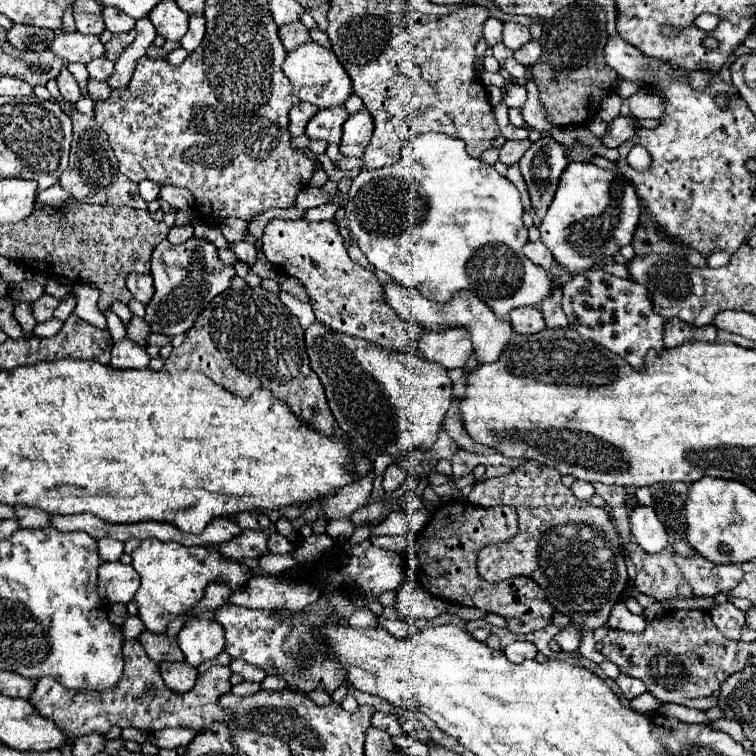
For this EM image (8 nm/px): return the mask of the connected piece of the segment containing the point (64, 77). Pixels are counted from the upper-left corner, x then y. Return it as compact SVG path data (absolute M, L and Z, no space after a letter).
M63 67L63 71L59 73L57 77L57 83L59 83L59 91L61 91L61 97L67 101L67 103L77 103L81 99L81 91L79 91L79 85L75 81L75 77L69 73L69 69Z

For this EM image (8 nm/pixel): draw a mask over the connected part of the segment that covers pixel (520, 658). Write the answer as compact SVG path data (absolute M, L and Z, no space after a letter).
M515 641L515 643L511 643L511 645L505 647L505 655L513 663L523 663L525 659L535 659L537 647L531 645L531 643L527 643L527 641Z

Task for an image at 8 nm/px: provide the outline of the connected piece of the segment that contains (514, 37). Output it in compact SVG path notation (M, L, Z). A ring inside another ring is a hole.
M505 23L503 29L503 45L517 51L519 47L523 47L527 41L531 41L531 33L527 27L519 25L519 23Z

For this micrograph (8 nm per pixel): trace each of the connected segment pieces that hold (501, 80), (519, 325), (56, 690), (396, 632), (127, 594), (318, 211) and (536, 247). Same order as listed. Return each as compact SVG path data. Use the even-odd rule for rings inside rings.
M489 71L481 73L481 81L487 87L505 87L505 83L507 83L507 79L501 73L489 73Z
M517 307L509 313L509 319L519 335L533 335L545 329L543 315L537 307Z
M131 639L123 645L125 669L117 685L107 691L71 691L59 685L53 677L41 677L31 693L31 705L43 713L43 717L55 721L59 729L65 729L67 735L79 737L91 731L107 733L113 725L119 727L137 727L143 731L157 731L165 727L187 727L187 729L207 729L213 721L227 719L227 713L219 709L217 699L231 689L229 667L211 667L201 675L195 687L187 693L173 693L161 679L159 663L153 663L143 651L137 639Z
M380 616L378 623L396 638L404 638L411 634L410 626L401 620L387 620Z
M101 561L99 569L97 569L97 575L99 575L99 597L109 601L109 603L129 603L133 601L133 595L139 587L139 575L137 571L131 567L131 565L123 565L121 561Z
M327 203L317 208L309 209L305 212L306 221L333 220L335 212L340 208L339 204Z
M535 241L535 243L525 243L523 247L523 253L537 265L541 265L543 269L549 269L551 263L553 263L553 257L551 253L547 251L547 247L541 243L541 241Z

